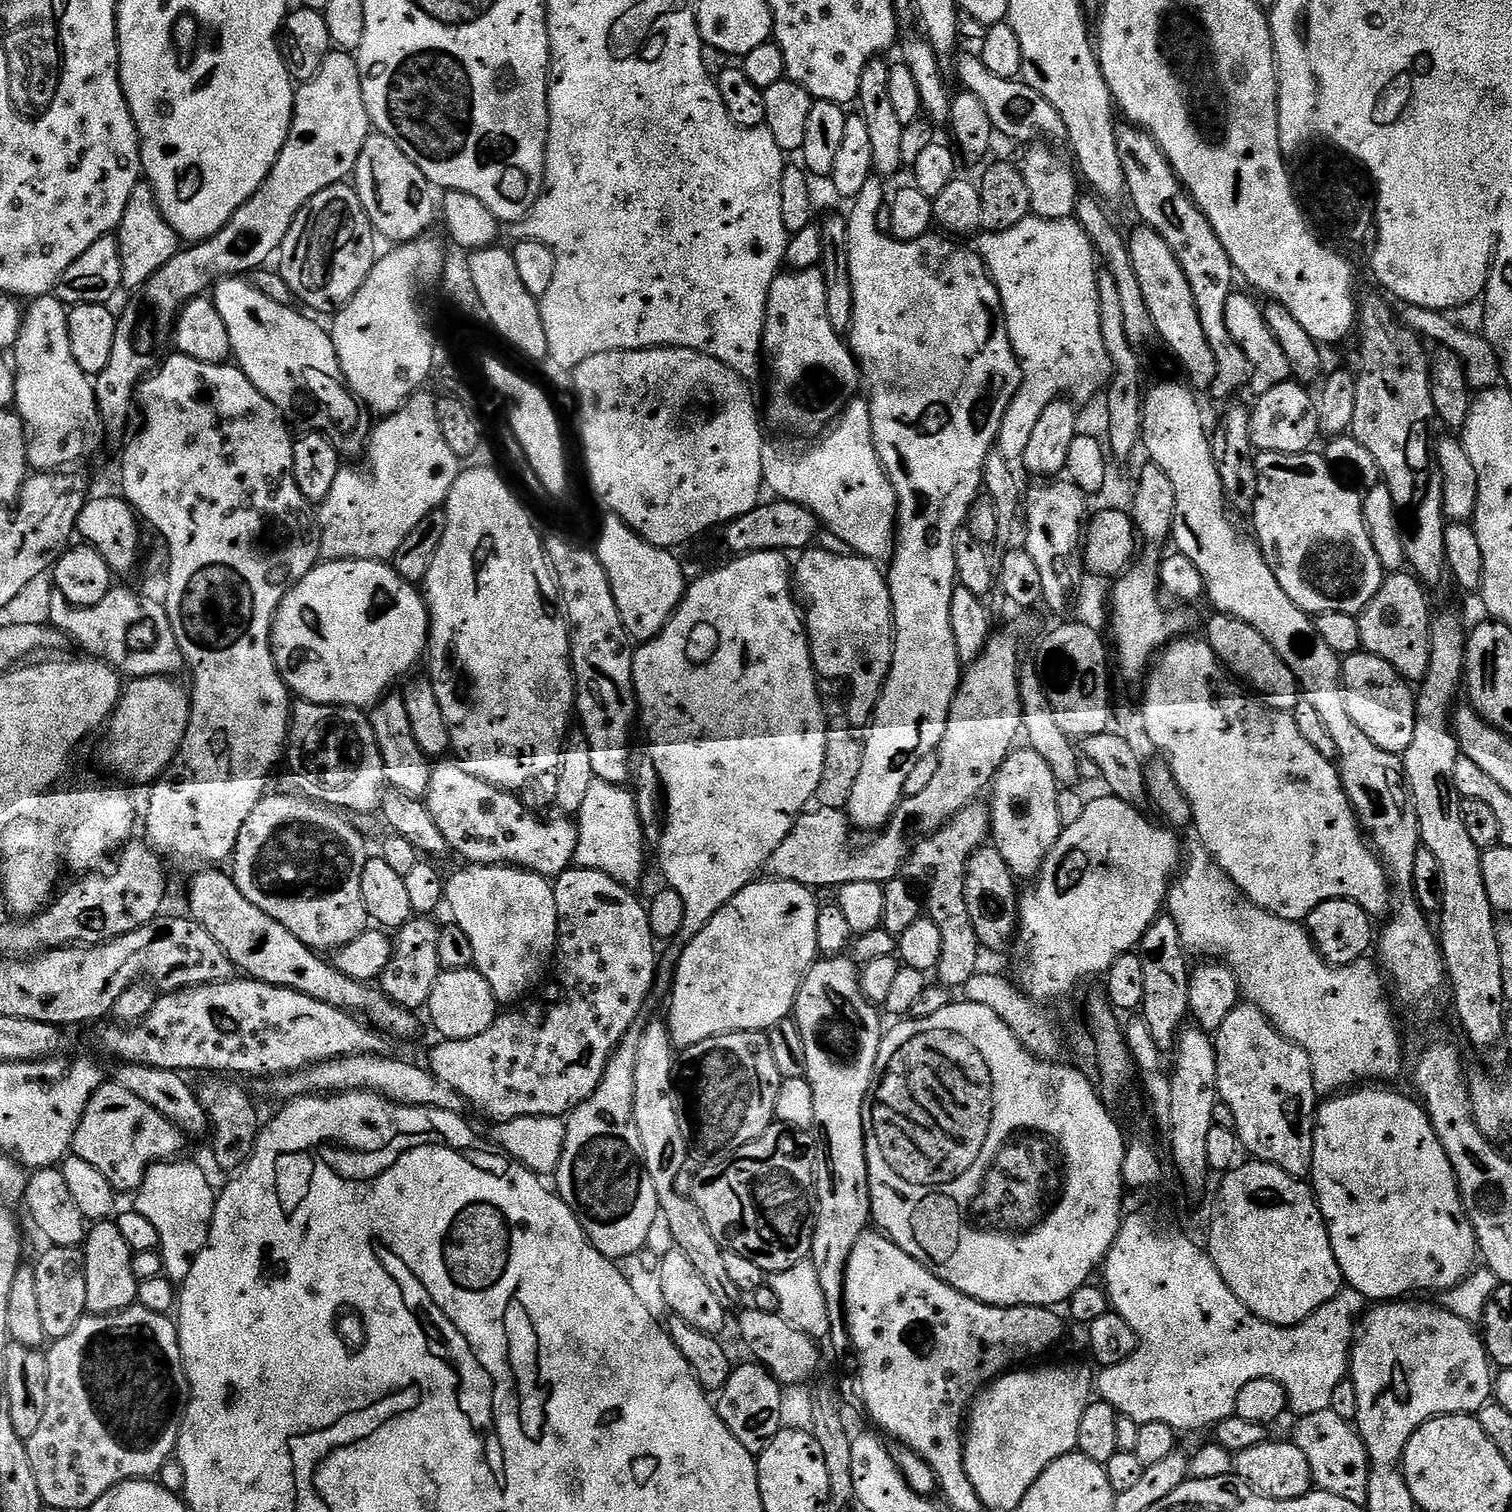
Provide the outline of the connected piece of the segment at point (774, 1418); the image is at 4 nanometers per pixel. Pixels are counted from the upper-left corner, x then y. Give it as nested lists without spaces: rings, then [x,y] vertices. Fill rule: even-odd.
[[[747,1363],[741,1368],[733,1367],[728,1381],[718,1393],[718,1411],[726,1430],[730,1430],[748,1452],[759,1454],[782,1430],[780,1419],[784,1416],[784,1396],[780,1393],[783,1392],[782,1385],[762,1365]]]

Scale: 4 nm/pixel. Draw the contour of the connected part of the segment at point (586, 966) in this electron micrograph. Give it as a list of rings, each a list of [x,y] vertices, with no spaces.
[[[575,866],[563,872],[555,881],[552,893],[556,903],[556,912],[561,918],[568,916],[628,916],[621,924],[616,924],[613,928],[568,928],[565,927],[559,933],[556,941],[556,954],[554,957],[554,972],[556,968],[556,993],[552,996],[552,1004],[544,1008],[537,1016],[532,1016],[528,1020],[528,1029],[520,1032],[516,1040],[508,1040],[508,1024],[504,1018],[497,1019],[490,1030],[486,1030],[470,1040],[444,1040],[432,1052],[432,1065],[430,1071],[432,1075],[441,1080],[450,1090],[457,1092],[463,1098],[465,1105],[469,1109],[473,1108],[480,1116],[485,1116],[488,1120],[496,1120],[497,1125],[510,1123],[512,1120],[526,1119],[528,1117],[559,1117],[564,1118],[571,1113],[573,1108],[584,1104],[598,1090],[606,1066],[610,1062],[612,1053],[620,1047],[624,1037],[633,1031],[632,1023],[640,1016],[640,1011],[644,1008],[644,1003],[648,1000],[648,995],[652,992],[652,983],[656,980],[656,948],[654,937],[648,922],[648,910],[636,896],[631,896],[629,889],[623,884],[617,883],[604,872],[590,871],[589,868],[577,868]]]

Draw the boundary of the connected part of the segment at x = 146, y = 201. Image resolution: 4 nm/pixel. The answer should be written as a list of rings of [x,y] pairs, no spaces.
[[[147,182],[134,186],[130,202],[126,202],[126,214],[122,214],[122,222],[114,235],[122,260],[122,285],[125,289],[143,289],[153,274],[162,270],[162,266],[166,266],[166,262],[170,262],[170,258],[174,258],[174,254],[182,248],[179,234],[173,230],[170,222],[166,222],[154,190]]]

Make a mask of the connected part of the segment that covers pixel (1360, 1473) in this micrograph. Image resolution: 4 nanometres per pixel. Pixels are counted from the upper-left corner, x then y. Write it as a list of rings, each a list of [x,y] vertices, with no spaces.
[[[1331,1408],[1318,1414],[1301,1416],[1295,1421],[1294,1443],[1311,1468],[1313,1483],[1323,1492],[1346,1499],[1355,1505],[1365,1507],[1369,1494],[1368,1451],[1359,1432],[1349,1421],[1338,1418]]]

